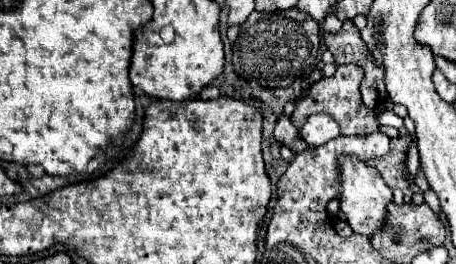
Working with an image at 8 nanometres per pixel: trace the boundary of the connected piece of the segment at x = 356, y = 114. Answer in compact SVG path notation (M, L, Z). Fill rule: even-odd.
M343 64L343 66L337 66L335 74L331 78L321 78L307 94L305 98L299 98L297 100L297 108L291 116L291 122L301 128L305 124L305 118L309 118L309 114L315 114L319 110L325 110L329 112L341 126L341 134L371 134L371 132L377 132L379 130L379 124L377 124L377 116L373 110L369 110L363 102L361 102L361 94L359 94L359 84L361 84L361 68L359 66L353 66L353 64Z

